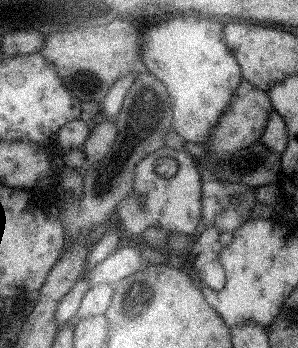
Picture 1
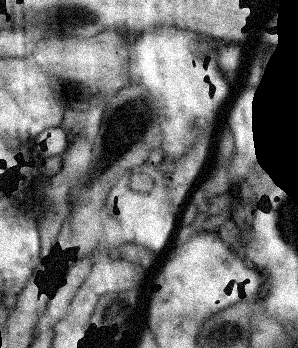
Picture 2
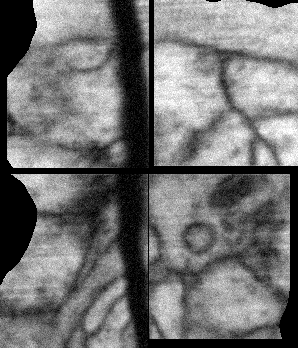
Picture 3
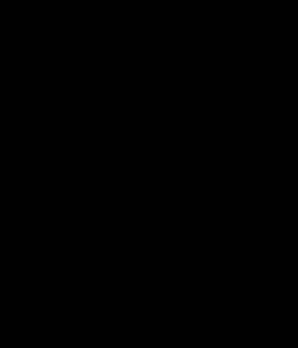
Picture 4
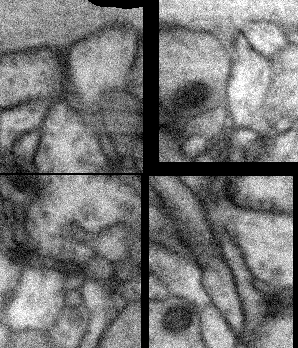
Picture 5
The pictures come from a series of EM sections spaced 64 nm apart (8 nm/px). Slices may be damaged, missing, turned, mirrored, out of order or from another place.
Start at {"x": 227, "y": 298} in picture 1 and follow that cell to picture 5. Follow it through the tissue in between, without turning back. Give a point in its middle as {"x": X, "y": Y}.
{"x": 40, "y": 297}

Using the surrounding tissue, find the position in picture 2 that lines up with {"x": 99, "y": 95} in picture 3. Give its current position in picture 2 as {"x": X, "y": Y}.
{"x": 31, "y": 82}

